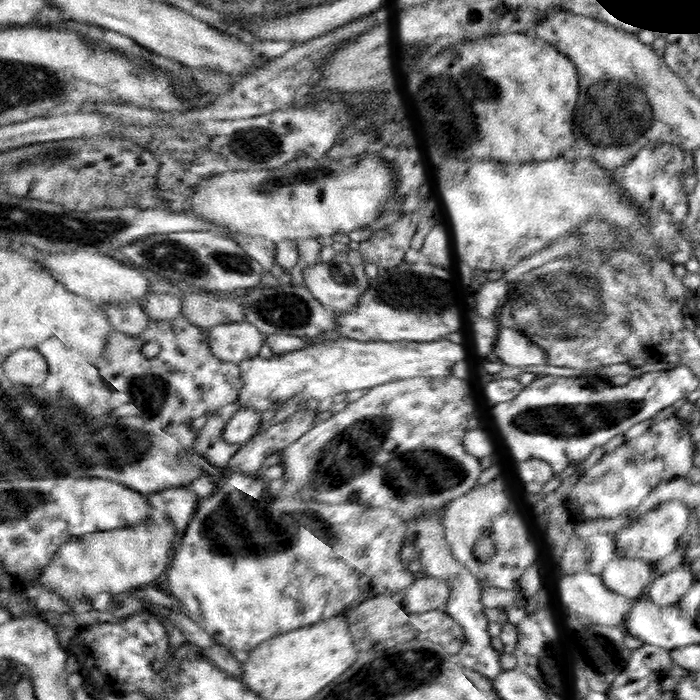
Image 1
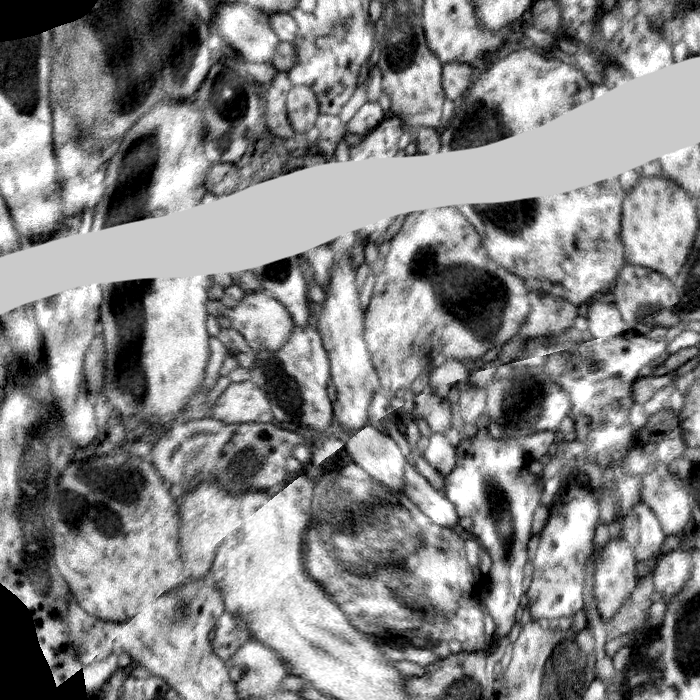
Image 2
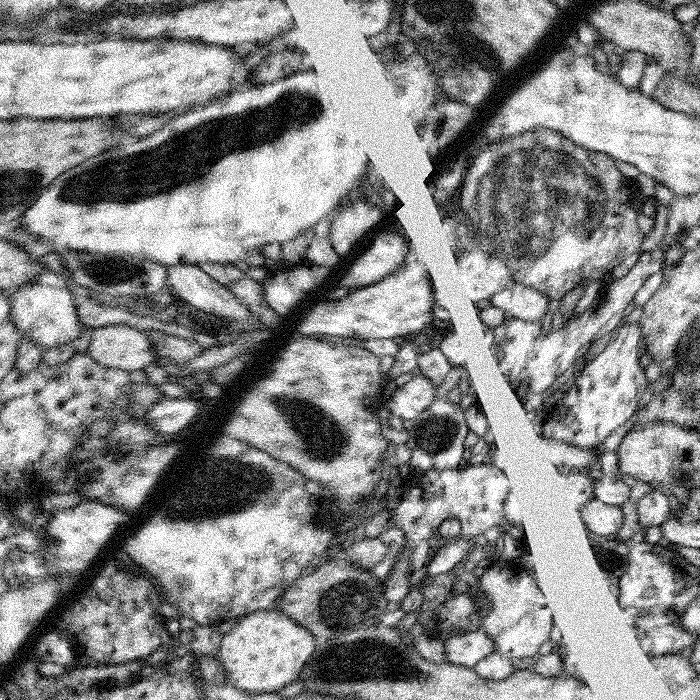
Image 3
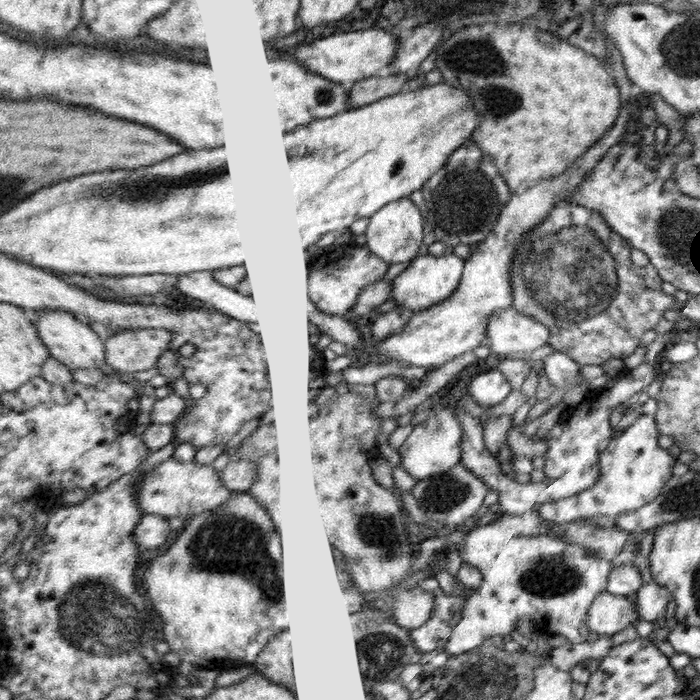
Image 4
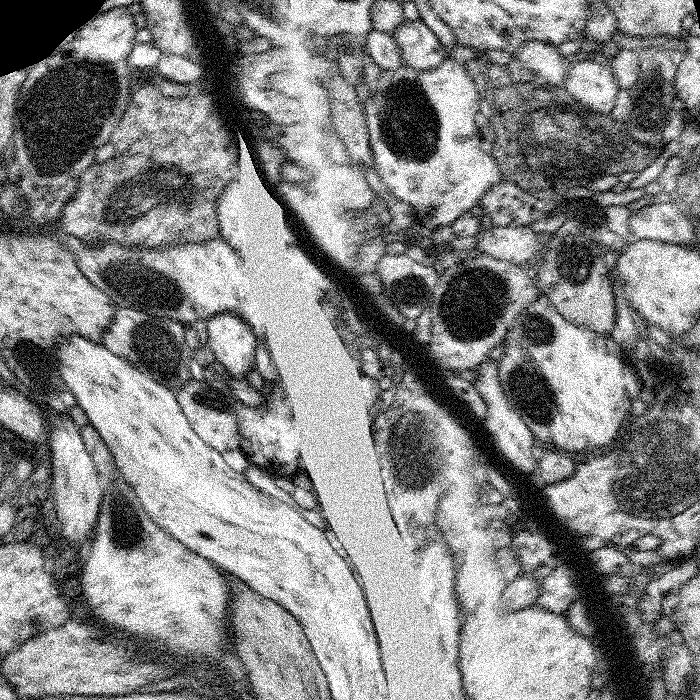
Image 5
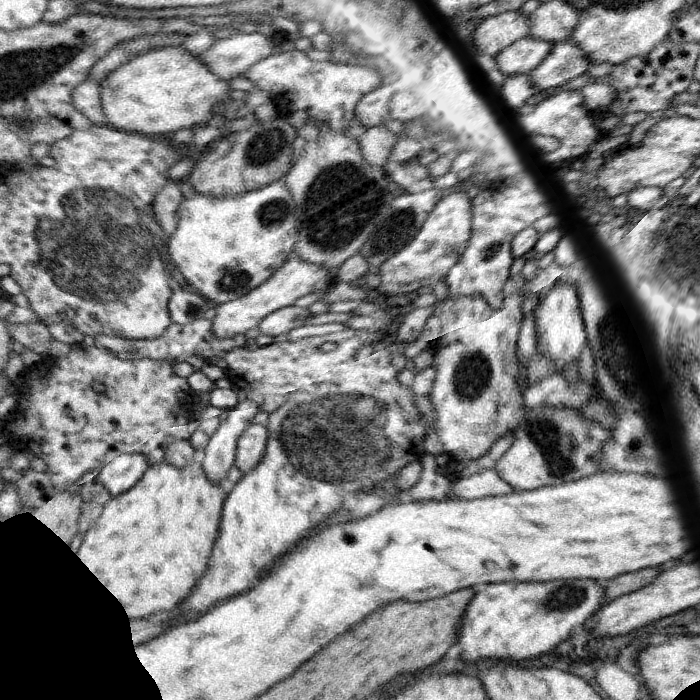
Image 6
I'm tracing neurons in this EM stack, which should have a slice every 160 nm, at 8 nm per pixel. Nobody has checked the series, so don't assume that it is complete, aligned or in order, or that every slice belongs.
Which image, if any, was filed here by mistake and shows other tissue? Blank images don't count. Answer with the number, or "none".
none

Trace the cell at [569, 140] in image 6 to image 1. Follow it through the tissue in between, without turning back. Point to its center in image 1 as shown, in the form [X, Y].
[622, 478]

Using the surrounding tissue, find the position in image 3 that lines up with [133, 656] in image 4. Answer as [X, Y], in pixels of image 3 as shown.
[165, 617]

